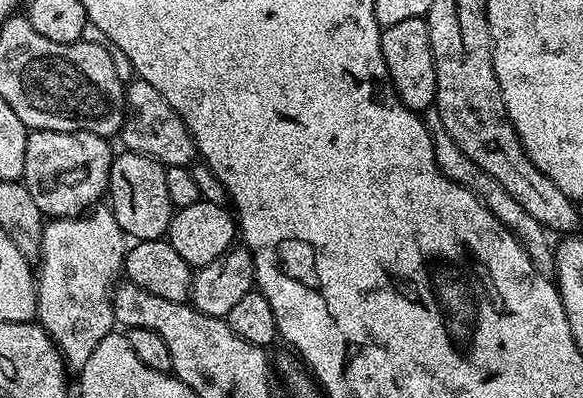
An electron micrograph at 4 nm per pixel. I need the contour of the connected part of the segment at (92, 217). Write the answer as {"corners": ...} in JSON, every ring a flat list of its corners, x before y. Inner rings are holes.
{"corners":[[100,204,87,211,83,216,74,218,54,218,44,223,42,248,38,259,36,280,36,318,39,325,54,340,64,357,67,369,79,372,90,360,90,352,107,334,113,333,116,317,112,311,112,291,117,285,124,268,126,235,124,229,114,220,111,209]]}

